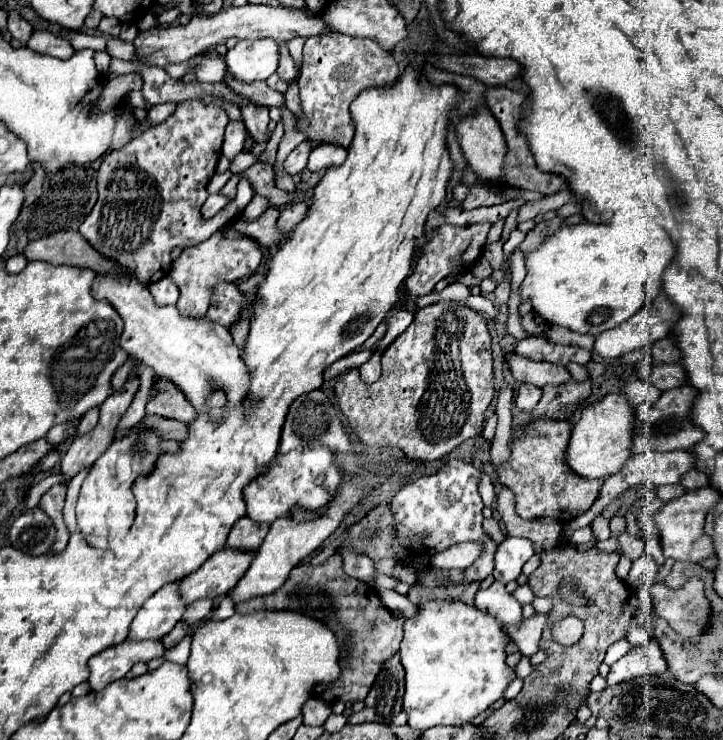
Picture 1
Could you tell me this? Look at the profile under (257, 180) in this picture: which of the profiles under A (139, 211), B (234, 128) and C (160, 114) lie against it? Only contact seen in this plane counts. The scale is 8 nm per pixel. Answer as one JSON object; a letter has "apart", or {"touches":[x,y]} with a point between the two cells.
{"A":{"touches":[249,184]},"B":"apart","C":"apart"}

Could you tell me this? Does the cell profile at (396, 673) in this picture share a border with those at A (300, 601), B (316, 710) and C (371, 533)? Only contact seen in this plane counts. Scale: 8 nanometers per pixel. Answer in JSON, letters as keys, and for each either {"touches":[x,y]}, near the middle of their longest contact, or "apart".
{"A":{"touches":[378,673]},"B":"apart","C":"apart"}

